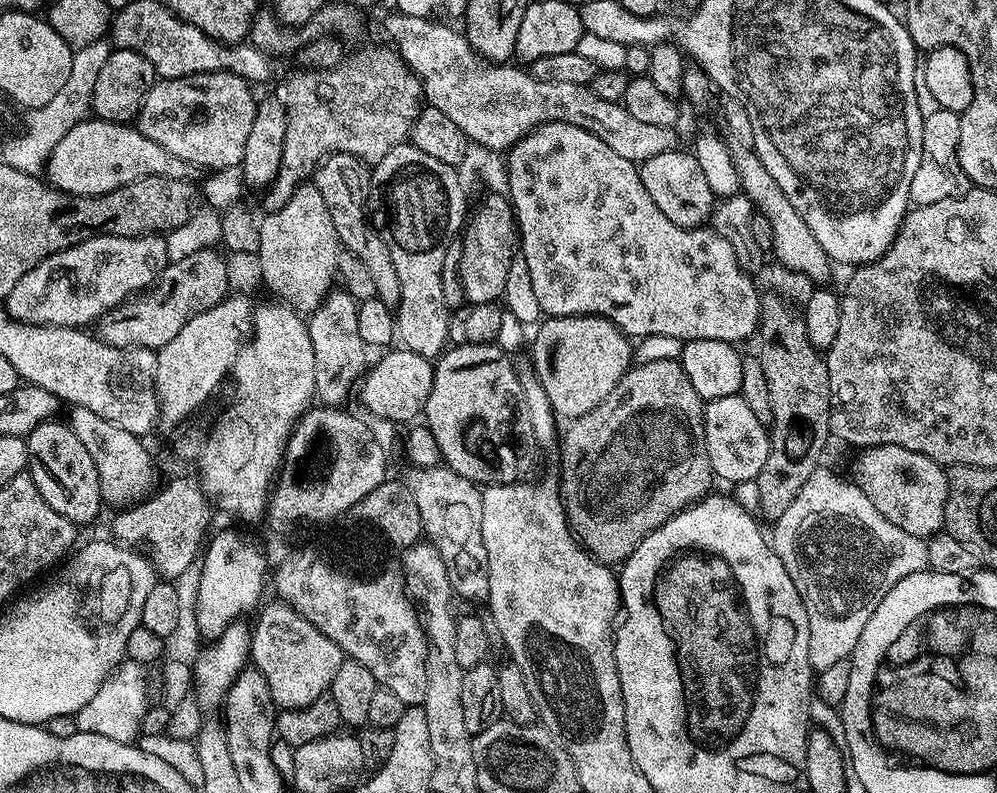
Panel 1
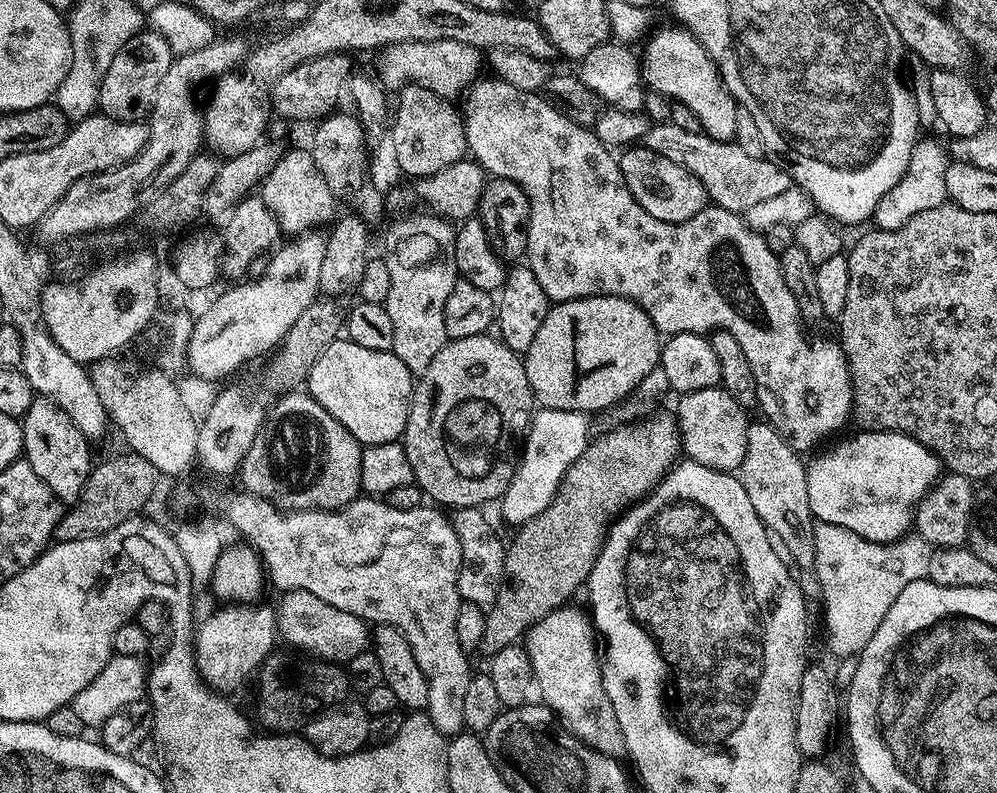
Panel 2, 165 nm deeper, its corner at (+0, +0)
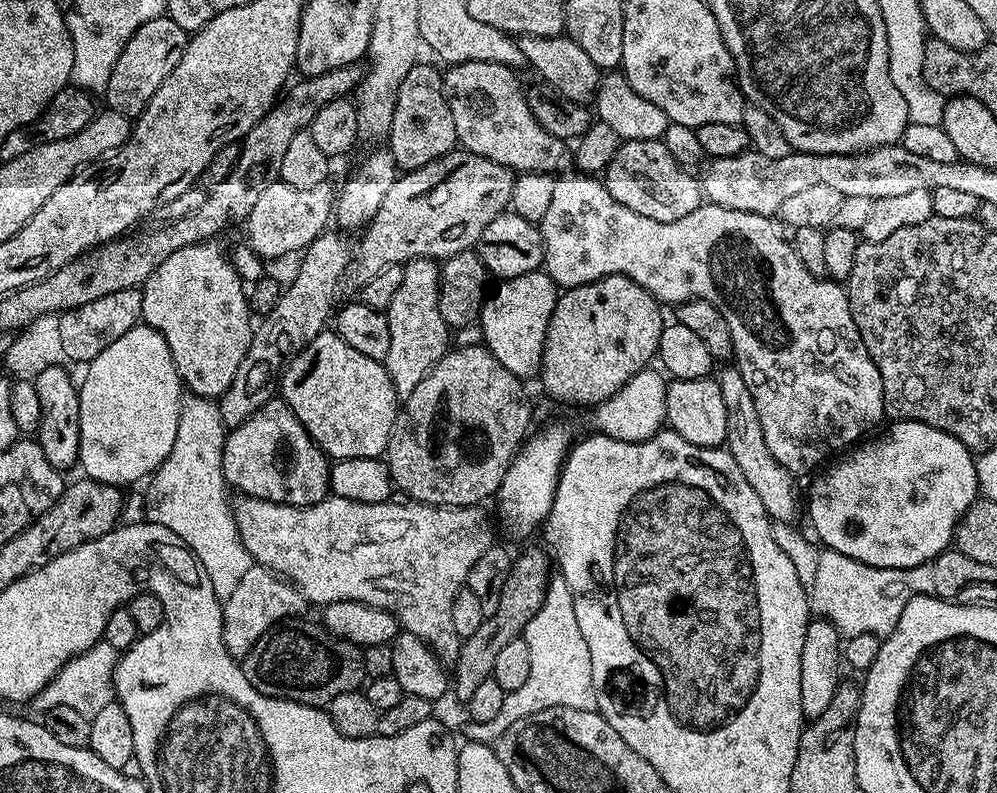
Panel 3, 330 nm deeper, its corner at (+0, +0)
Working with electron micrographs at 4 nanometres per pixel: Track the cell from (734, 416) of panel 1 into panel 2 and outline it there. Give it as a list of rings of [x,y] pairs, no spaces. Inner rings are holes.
[[[723,386],[685,392],[679,397],[674,411],[680,430],[680,443],[685,457],[719,472],[735,473],[746,458],[746,434],[749,413]]]

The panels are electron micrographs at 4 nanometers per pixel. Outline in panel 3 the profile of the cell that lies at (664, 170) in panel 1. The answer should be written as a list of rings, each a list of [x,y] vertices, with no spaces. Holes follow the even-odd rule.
[[[663,139],[625,140],[604,169],[602,179],[606,190],[622,206],[630,206],[630,210],[658,222],[674,222],[698,210],[702,203],[701,181],[688,172],[691,171],[670,154]]]

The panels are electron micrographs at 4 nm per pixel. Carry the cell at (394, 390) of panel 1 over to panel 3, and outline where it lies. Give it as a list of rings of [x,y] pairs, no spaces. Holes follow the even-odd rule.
[[[335,330],[319,332],[285,363],[278,381],[278,392],[300,425],[312,435],[313,442],[333,461],[383,457],[387,453],[388,439],[396,425],[398,411],[398,397],[390,382],[390,374],[381,361],[358,354],[358,350],[354,350],[354,346],[346,343]]]

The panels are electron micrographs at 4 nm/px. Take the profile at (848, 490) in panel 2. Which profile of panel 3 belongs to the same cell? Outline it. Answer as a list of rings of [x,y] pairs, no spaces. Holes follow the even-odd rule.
[[[898,420],[891,427],[892,429],[885,434],[884,440],[869,439],[867,442],[864,442],[869,442],[869,444],[861,443],[859,446],[853,447],[847,453],[849,456],[845,460],[838,461],[829,472],[821,471],[819,473],[821,476],[813,482],[812,489],[806,492],[806,512],[808,508],[808,516],[812,519],[812,528],[816,531],[817,537],[815,536],[815,539],[821,545],[824,543],[823,547],[825,549],[837,552],[838,554],[846,554],[846,558],[854,558],[858,562],[866,562],[866,566],[878,566],[879,568],[917,568],[935,560],[943,552],[949,551],[950,545],[954,540],[957,524],[968,513],[968,507],[976,503],[978,499],[980,482],[976,473],[974,454],[966,445],[958,442],[958,438],[954,438],[934,426],[926,426],[917,420]]]

